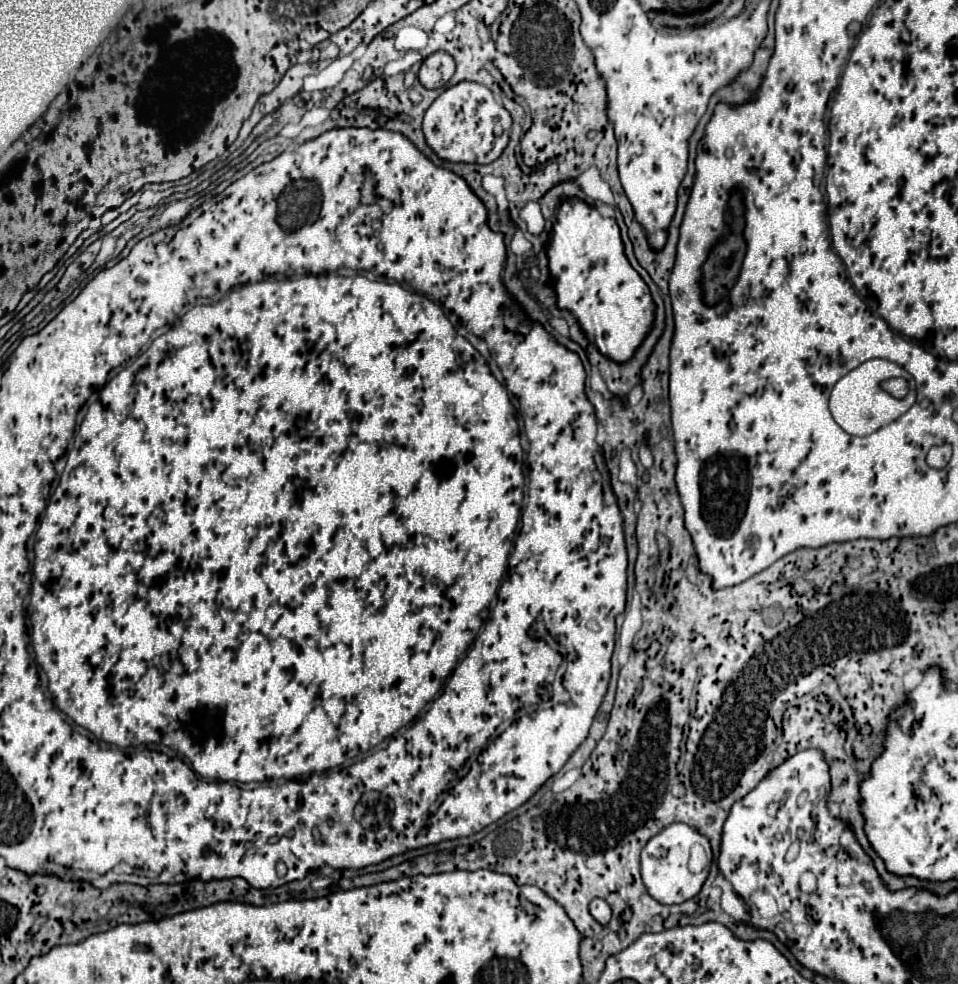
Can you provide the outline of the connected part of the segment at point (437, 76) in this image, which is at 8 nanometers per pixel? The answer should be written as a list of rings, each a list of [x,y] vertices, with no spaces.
[[[446,52],[430,54],[418,72],[420,84],[427,89],[442,88],[454,74],[454,58]]]

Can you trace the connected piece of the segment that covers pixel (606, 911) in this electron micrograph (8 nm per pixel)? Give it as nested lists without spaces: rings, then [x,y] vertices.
[[[594,898],[594,900],[590,902],[590,914],[592,914],[592,918],[594,918],[598,924],[602,924],[602,926],[606,926],[606,924],[610,922],[610,918],[612,918],[612,910],[610,910],[608,902],[602,900],[602,898]]]

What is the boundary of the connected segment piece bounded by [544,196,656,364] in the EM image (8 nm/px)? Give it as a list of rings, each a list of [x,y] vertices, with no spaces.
[[[576,196],[566,198],[556,208],[556,222],[550,230],[550,236],[544,248],[548,256],[548,270],[550,274],[556,274],[560,280],[560,286],[556,286],[556,306],[560,310],[568,310],[578,320],[580,330],[598,348],[600,354],[604,354],[606,358],[618,364],[628,362],[638,350],[638,346],[644,342],[646,334],[650,334],[652,330],[656,304],[652,300],[648,284],[632,268],[632,264],[624,254],[624,242],[622,242],[616,218],[600,216],[600,212],[594,206],[586,204]]]

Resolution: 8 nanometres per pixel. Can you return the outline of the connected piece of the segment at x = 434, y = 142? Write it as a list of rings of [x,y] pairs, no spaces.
[[[460,82],[446,88],[426,110],[422,132],[426,144],[438,158],[453,163],[490,164],[494,162],[508,142],[512,118],[504,106],[500,106],[492,92],[476,82]]]

